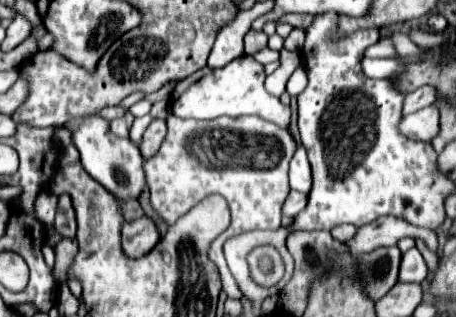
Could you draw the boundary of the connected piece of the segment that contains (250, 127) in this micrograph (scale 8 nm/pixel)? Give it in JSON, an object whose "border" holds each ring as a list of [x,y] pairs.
{"border":[[[170,115],[166,125],[168,133],[162,147],[154,157],[144,161],[152,207],[168,225],[172,225],[212,193],[218,193],[228,201],[232,223],[212,243],[210,257],[220,269],[228,297],[242,299],[242,291],[226,265],[222,245],[226,239],[246,231],[280,227],[282,205],[290,193],[288,163],[296,151],[296,141],[286,129],[276,129],[276,125],[270,125],[260,117],[216,117],[210,121],[196,121]]]}

